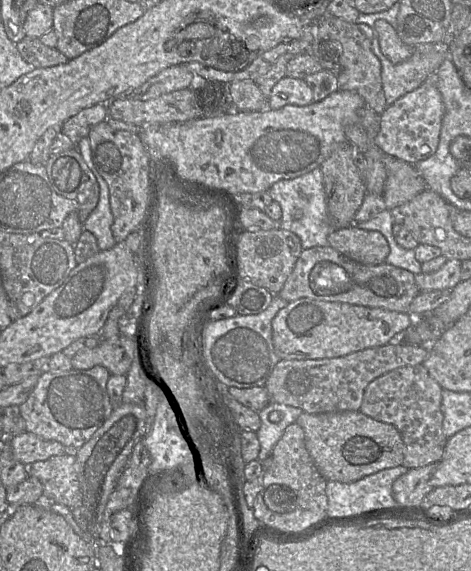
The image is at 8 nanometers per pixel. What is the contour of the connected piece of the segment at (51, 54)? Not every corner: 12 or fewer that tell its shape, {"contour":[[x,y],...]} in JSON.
{"contour":[[40,38],[16,44],[22,58],[35,68],[64,64],[68,58]]}

